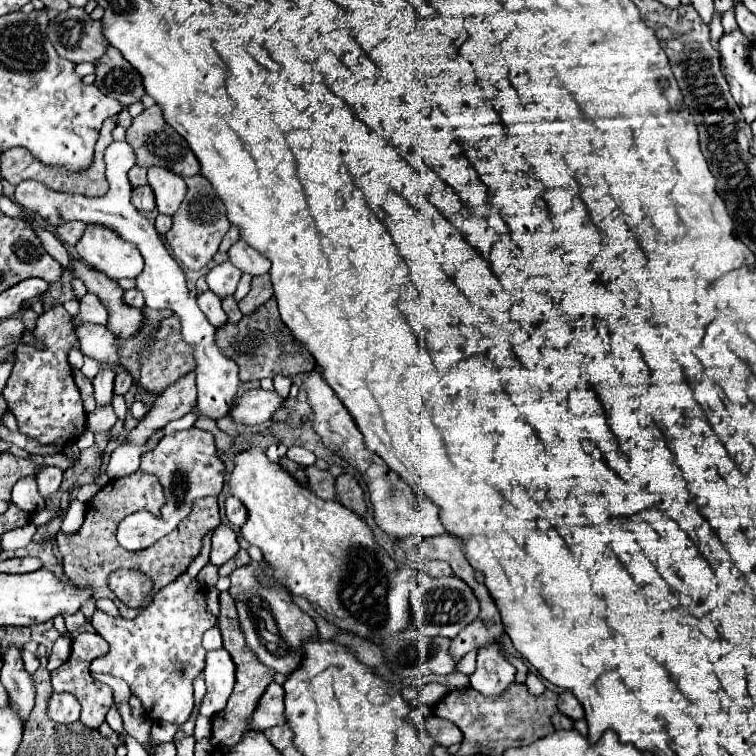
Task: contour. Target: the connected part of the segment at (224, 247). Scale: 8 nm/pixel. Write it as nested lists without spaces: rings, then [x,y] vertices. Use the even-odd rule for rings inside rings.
[[[231,226],[231,228],[229,228],[229,232],[225,234],[225,238],[221,240],[219,252],[221,252],[221,254],[225,254],[225,252],[227,252],[227,250],[237,242],[237,240],[239,240],[239,232],[237,232],[237,228],[233,228],[233,226]]]

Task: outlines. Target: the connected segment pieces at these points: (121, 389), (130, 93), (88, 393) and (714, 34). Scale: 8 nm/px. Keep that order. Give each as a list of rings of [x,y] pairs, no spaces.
[[[121,372],[121,374],[115,376],[115,382],[113,382],[115,388],[113,388],[113,392],[115,392],[117,396],[125,396],[127,390],[131,388],[131,384],[133,384],[131,374],[129,374],[129,372]]]
[[[113,46],[95,62],[95,86],[123,106],[139,102],[145,94],[139,72]]]
[[[73,370],[73,378],[75,378],[75,384],[77,384],[79,392],[81,392],[81,400],[83,400],[85,412],[87,414],[93,412],[95,410],[95,406],[93,406],[93,382],[89,378],[85,378],[81,370]]]
[[[717,12],[713,14],[713,20],[711,20],[709,28],[711,28],[711,42],[713,42],[713,48],[717,48],[717,42],[719,42],[719,38],[721,38],[721,34],[723,34],[721,14],[717,14]]]

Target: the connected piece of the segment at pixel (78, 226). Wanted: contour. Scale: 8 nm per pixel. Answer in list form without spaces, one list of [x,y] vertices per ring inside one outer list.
[[[81,222],[63,224],[61,228],[57,228],[59,240],[61,240],[63,244],[67,244],[67,246],[75,246],[75,244],[81,240],[83,232],[85,232],[85,224],[81,224]]]

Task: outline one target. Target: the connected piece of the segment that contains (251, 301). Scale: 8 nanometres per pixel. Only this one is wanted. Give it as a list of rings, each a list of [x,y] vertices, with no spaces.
[[[267,274],[253,278],[251,282],[251,290],[245,296],[245,300],[239,302],[239,310],[243,312],[243,316],[249,316],[251,312],[255,312],[261,304],[265,304],[265,300],[269,300],[273,296],[273,288],[271,288],[271,280]]]

